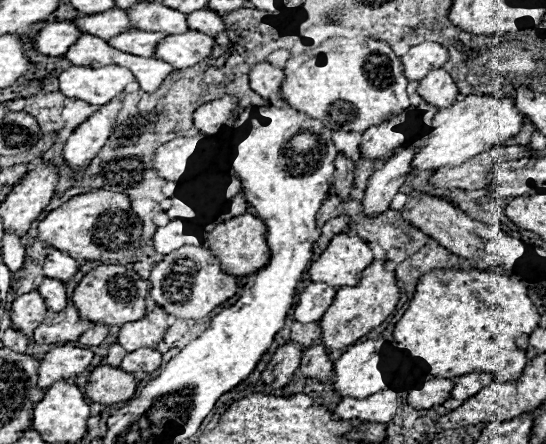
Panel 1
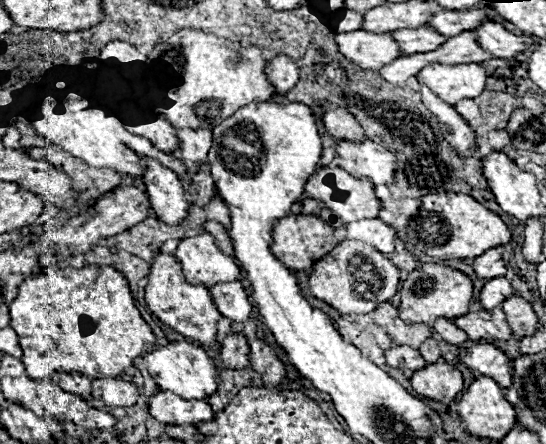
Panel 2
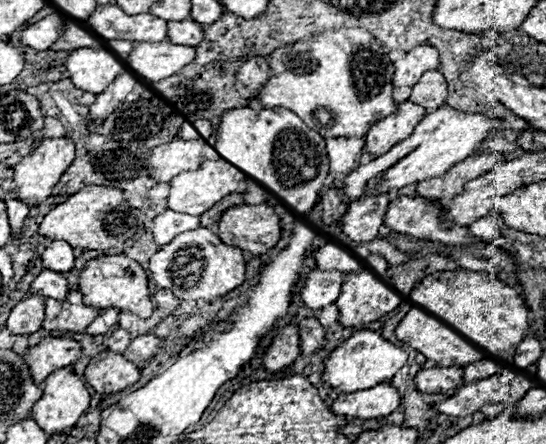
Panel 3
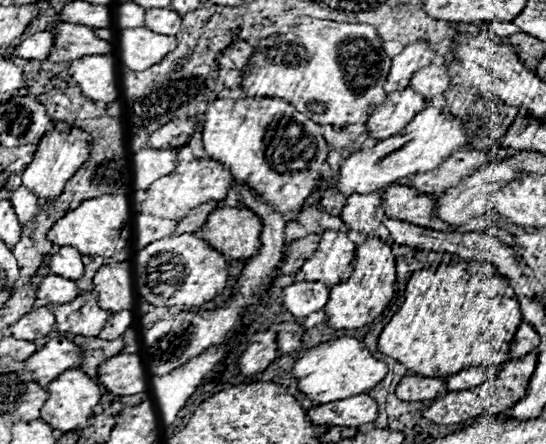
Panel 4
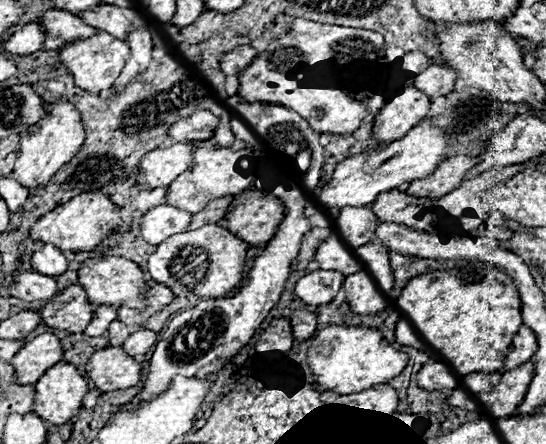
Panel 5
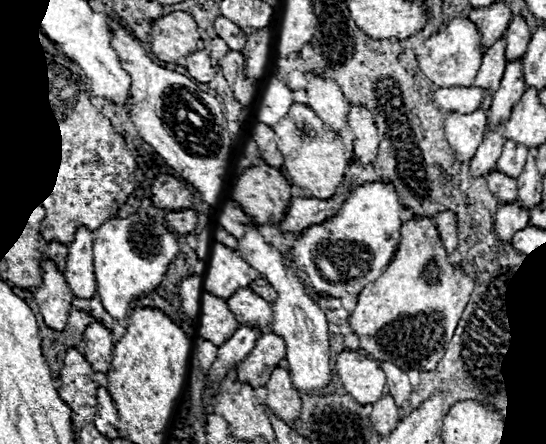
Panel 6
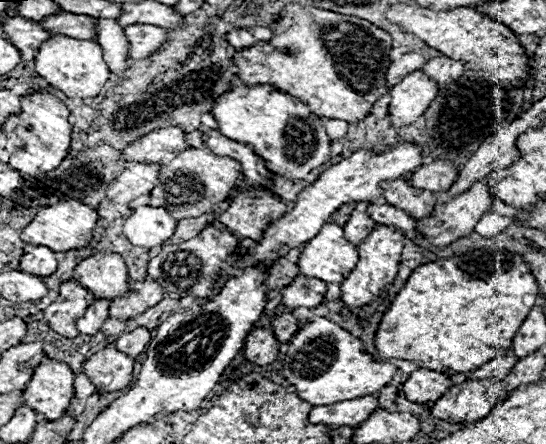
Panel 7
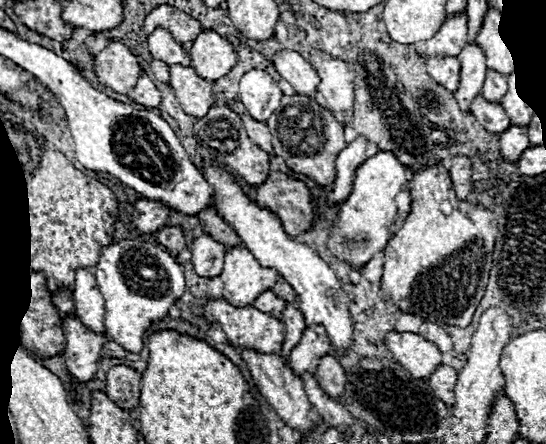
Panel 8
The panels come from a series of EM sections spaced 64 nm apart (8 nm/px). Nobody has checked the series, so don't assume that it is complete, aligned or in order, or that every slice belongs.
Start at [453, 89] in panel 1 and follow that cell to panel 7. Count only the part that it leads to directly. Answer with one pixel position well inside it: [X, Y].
[445, 71]

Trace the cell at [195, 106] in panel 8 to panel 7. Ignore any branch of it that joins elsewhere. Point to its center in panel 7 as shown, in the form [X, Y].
[144, 294]

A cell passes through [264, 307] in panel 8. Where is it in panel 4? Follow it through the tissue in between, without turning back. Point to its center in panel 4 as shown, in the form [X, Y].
[362, 214]

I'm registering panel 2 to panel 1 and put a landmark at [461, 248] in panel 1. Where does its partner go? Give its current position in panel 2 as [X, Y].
[84, 248]

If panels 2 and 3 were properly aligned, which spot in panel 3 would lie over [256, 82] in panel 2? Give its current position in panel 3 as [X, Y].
[283, 90]

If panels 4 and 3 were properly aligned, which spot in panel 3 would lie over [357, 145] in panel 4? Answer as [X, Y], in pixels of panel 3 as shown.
[358, 156]

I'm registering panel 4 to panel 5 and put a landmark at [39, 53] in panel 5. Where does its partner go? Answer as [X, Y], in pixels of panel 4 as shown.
[39, 63]

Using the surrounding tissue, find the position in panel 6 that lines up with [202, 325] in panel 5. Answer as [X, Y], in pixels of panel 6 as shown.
[204, 129]

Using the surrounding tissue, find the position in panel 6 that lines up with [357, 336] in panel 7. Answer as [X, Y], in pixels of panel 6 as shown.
[157, 286]

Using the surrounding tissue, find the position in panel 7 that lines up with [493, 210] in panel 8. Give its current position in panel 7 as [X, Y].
[279, 2]

